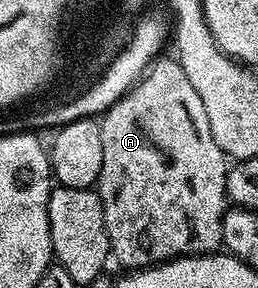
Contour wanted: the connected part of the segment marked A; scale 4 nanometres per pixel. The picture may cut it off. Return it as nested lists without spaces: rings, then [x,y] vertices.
[[[162,55],[151,62],[142,78],[101,114],[100,124],[104,163],[100,166],[96,192],[104,211],[113,260],[118,260],[123,270],[137,271],[174,257],[215,252],[222,244],[222,220],[228,208],[228,158],[216,139],[212,139],[204,103],[200,103],[200,95],[188,83],[188,75],[184,75],[177,60]]]

